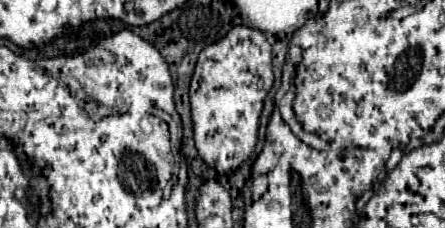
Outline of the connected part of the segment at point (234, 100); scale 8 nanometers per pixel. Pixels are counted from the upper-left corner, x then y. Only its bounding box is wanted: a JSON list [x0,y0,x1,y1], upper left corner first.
[189,25,275,175]

